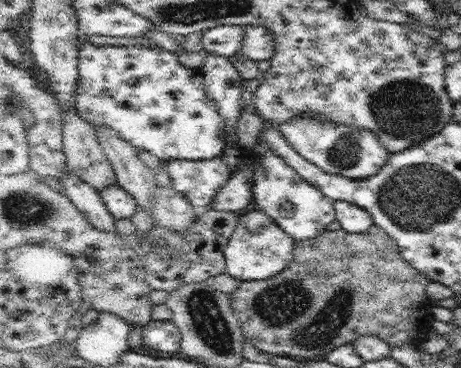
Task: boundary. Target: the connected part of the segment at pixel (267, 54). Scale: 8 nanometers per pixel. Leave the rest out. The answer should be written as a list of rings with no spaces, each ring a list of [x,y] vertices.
[[[247,25],[246,39],[240,53],[252,59],[253,62],[272,60],[278,48],[276,34],[265,25]]]

